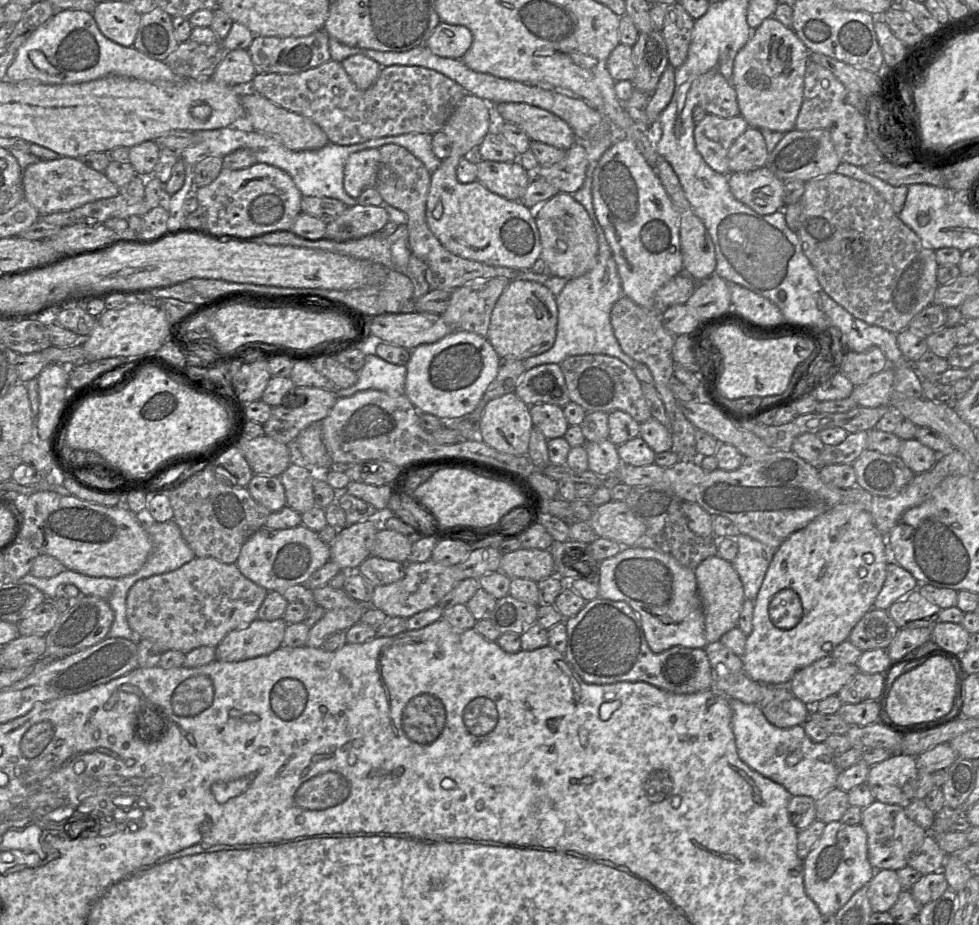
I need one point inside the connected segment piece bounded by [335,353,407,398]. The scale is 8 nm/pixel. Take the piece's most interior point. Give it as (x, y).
(377, 374)

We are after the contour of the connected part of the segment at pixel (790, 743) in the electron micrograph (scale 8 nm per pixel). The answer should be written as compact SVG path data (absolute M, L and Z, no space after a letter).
M736 699L729 700L732 709L732 730L739 758L761 775L782 785L792 796L809 796L817 800L829 790L837 787L841 772L836 765L836 755L825 742L814 742L805 733L802 725L778 728L772 725L758 704L746 704Z

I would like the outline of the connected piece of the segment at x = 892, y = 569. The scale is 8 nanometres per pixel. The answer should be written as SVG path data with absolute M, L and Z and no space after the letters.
M889 558L886 579L874 601L874 608L886 610L896 601L918 588L917 580L906 569Z

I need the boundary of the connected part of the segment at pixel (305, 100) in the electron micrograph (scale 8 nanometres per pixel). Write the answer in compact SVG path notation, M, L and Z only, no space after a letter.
M332 60L298 74L256 74L250 88L274 104L311 119L326 133L329 143L340 146L409 133L434 135L442 131L457 104L466 94L463 87L455 81L421 66L384 67L375 83L370 88L361 90L349 79L341 63Z

